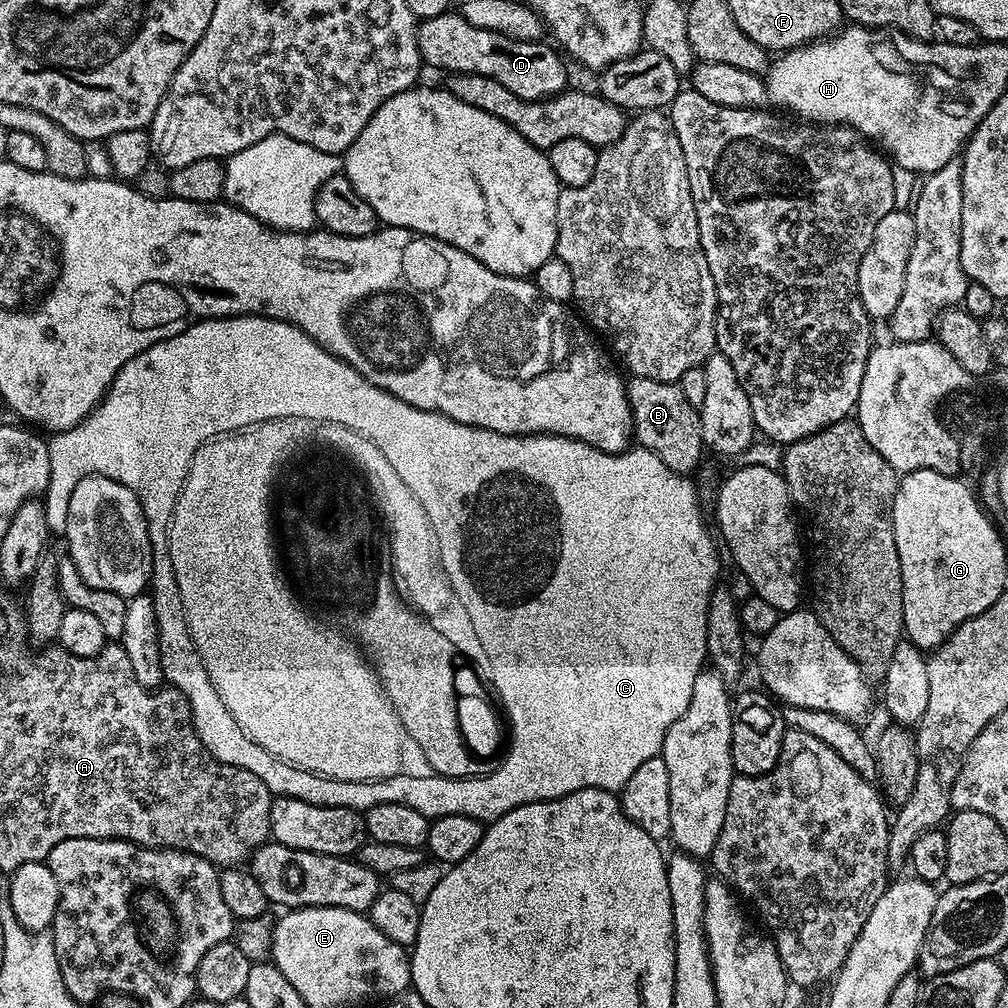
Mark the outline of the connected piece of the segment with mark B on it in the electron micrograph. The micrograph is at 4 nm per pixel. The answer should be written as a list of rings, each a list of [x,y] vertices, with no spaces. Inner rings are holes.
[[[632,376],[626,384],[628,405],[632,411],[632,431],[639,447],[650,450],[670,466],[670,470],[681,474],[692,474],[706,456],[699,411],[686,402],[679,383],[658,382],[654,378]]]

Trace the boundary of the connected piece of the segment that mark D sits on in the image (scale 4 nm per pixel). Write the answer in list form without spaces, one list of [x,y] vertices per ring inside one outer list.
[[[449,10],[441,16],[419,21],[416,30],[418,50],[427,67],[429,64],[432,68],[445,68],[448,74],[461,72],[492,78],[506,86],[506,90],[518,94],[518,98],[527,100],[547,100],[569,87],[565,57],[551,43],[506,38],[497,32],[470,26],[462,14],[455,16],[454,12]]]

